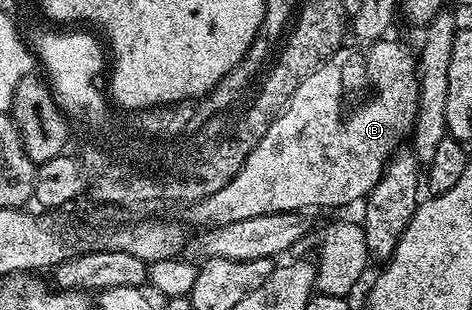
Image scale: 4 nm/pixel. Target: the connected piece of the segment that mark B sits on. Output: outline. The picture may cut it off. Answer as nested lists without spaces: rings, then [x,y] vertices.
[[[382,39],[370,43],[360,44],[360,49],[347,49],[341,47],[332,55],[332,57],[324,61],[308,77],[299,84],[297,91],[289,99],[289,103],[284,107],[279,118],[269,127],[269,131],[265,131],[265,135],[261,139],[261,143],[257,143],[257,147],[253,147],[253,151],[249,155],[249,159],[245,159],[245,163],[241,167],[241,171],[237,171],[237,175],[225,187],[221,187],[221,191],[213,191],[213,195],[209,195],[205,199],[195,202],[194,208],[190,208],[184,204],[181,209],[184,222],[191,222],[202,227],[214,227],[217,225],[228,225],[234,221],[241,219],[249,219],[257,215],[269,215],[270,213],[293,213],[296,211],[308,211],[316,205],[319,209],[331,209],[334,205],[351,205],[354,201],[362,202],[371,189],[379,182],[383,174],[383,168],[387,166],[388,161],[395,156],[399,145],[404,144],[405,138],[415,127],[415,114],[419,111],[419,78],[417,76],[417,57],[414,52],[411,53],[403,45],[398,45],[390,39]]]

